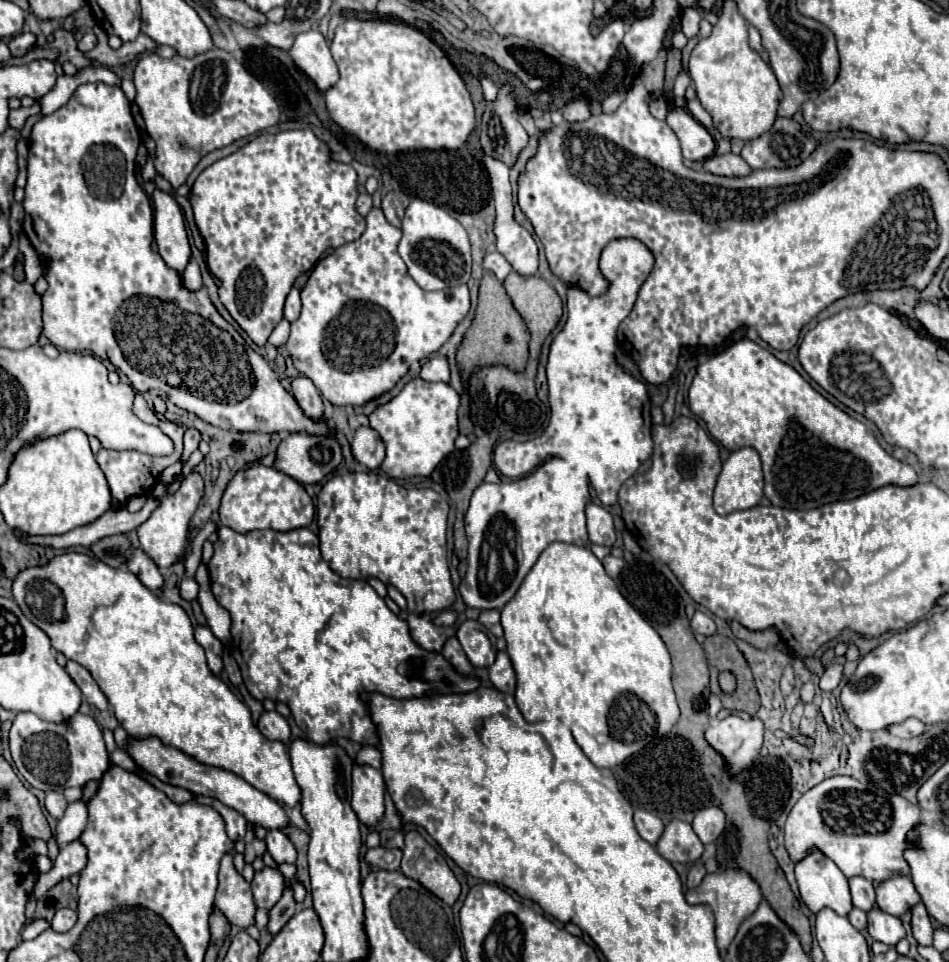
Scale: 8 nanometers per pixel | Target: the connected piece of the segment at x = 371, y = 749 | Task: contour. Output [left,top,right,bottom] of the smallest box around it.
[356,746,382,768]

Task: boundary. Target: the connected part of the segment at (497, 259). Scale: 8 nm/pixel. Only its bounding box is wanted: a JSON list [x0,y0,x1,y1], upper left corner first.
[484,252,512,282]

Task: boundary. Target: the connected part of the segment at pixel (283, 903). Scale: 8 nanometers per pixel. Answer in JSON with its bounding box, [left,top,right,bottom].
[268,890,298,934]

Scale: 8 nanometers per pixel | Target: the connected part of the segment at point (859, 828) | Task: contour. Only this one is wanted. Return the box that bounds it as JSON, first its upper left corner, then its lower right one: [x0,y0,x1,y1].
[784,776,920,884]

